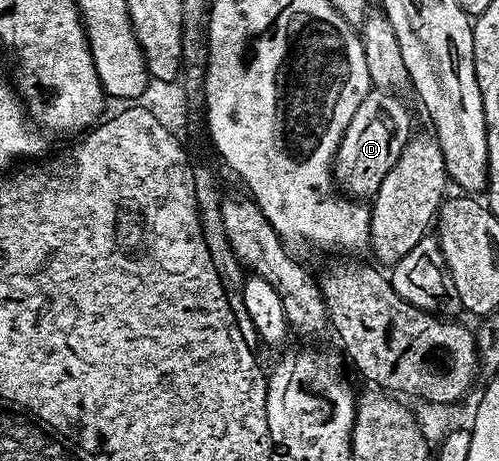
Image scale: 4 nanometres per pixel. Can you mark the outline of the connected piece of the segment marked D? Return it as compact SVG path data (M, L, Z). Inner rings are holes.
M372 89L365 101L357 105L357 113L353 113L353 121L349 121L349 129L341 137L333 164L333 179L342 194L360 201L370 200L401 157L413 129L411 115L399 99L402 98L390 91Z

